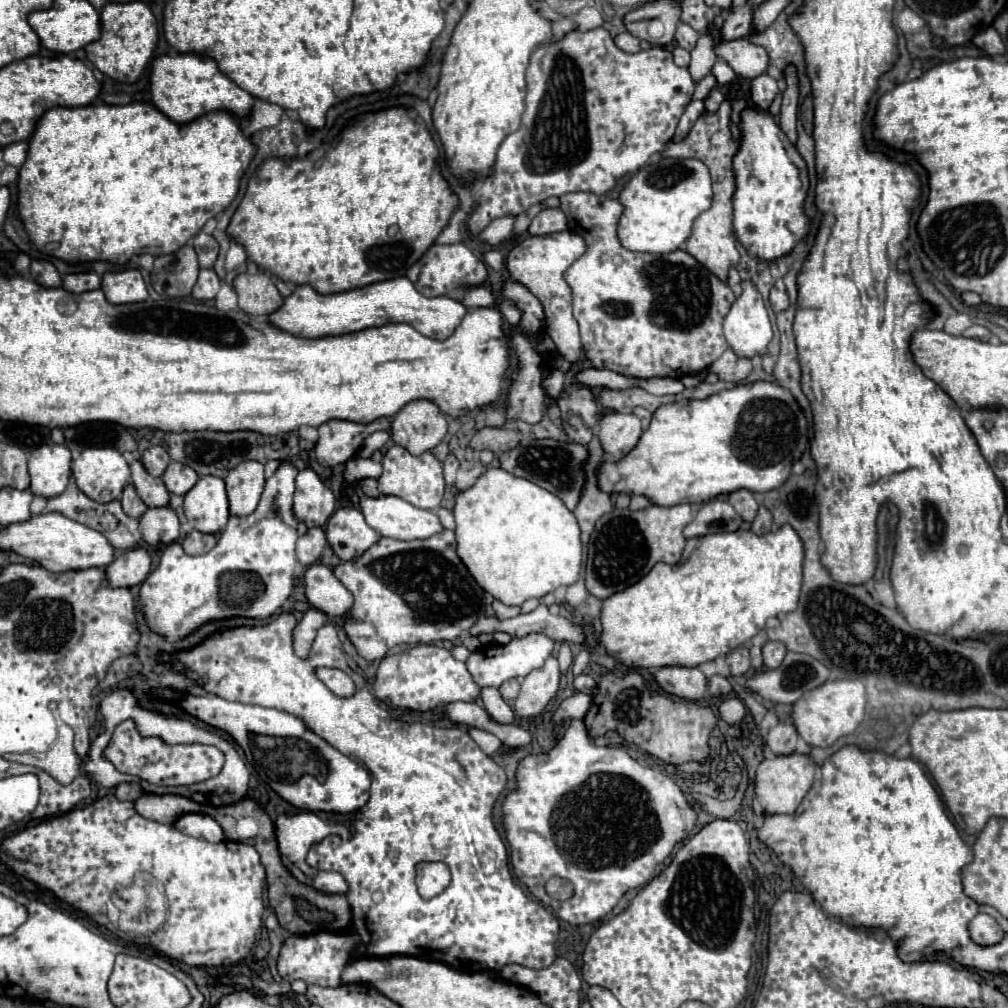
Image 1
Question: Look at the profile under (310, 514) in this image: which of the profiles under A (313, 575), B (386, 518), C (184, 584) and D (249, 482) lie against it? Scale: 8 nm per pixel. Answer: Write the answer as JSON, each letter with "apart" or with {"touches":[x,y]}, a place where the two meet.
{"A":"apart","B":"apart","C":{"touches":[292,498]},"D":"apart"}

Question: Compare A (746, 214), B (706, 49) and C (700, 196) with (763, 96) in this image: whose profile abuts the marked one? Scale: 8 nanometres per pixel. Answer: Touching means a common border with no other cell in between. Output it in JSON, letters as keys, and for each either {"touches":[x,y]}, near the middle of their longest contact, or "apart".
{"A":{"touches":[758,108]},"B":"apart","C":"apart"}

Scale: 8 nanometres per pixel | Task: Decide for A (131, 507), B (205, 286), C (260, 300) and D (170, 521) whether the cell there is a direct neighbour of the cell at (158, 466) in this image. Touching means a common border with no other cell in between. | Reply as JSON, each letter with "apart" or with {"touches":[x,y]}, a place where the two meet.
{"A":"apart","B":"apart","C":"apart","D":"apart"}

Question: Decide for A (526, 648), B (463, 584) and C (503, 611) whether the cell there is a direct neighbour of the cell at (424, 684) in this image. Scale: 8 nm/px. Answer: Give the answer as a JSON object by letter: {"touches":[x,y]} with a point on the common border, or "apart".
{"A":{"touches":[472,676]},"B":{"touches":[420,643]},"C":"apart"}

